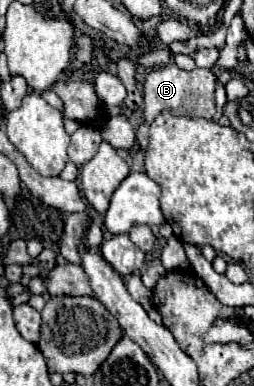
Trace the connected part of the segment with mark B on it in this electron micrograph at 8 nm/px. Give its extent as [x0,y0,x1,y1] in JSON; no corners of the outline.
[137,63,217,149]

